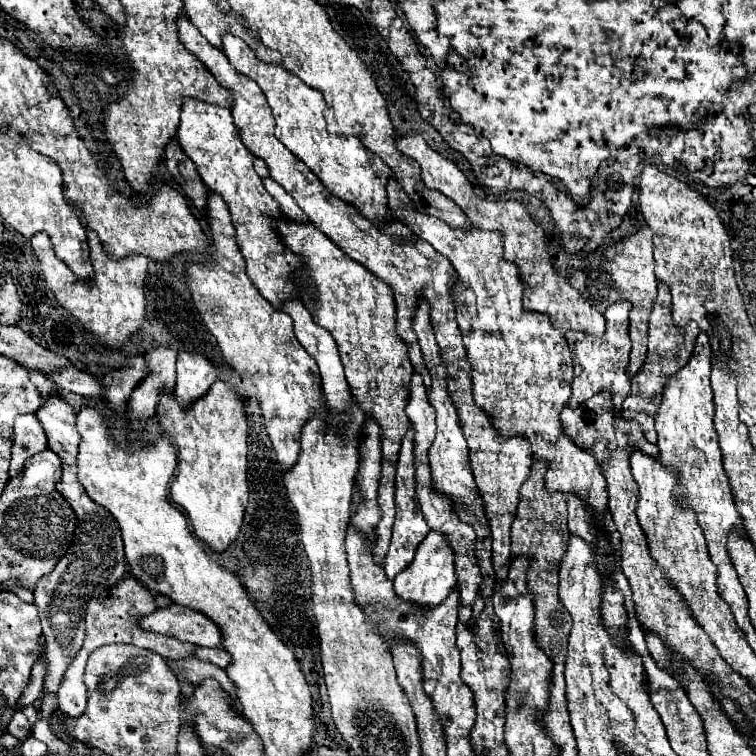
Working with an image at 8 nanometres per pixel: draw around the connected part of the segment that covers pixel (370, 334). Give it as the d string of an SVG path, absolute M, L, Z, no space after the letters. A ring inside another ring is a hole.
M278 219L276 231L282 243L300 257L302 265L294 273L294 283L300 289L302 303L312 313L314 321L330 331L334 337L342 365L346 371L346 381L358 399L366 415L374 417L382 429L382 477L378 487L380 507L384 511L378 523L378 547L374 561L382 563L394 523L394 479L396 479L396 459L400 451L402 437L410 427L410 419L404 413L410 375L414 371L408 349L396 333L396 305L390 287L368 271L362 263L350 259L338 245L334 245L320 229L312 223L298 223L290 219ZM314 291L314 297L308 293Z

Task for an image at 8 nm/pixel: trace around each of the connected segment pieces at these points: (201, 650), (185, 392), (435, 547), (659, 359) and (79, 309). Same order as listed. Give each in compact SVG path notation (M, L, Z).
M198 647L196 649L196 655L200 661L208 661L220 669L226 669L230 663L232 663L232 657L228 651L224 649L206 649L206 647Z
M178 353L178 379L174 395L182 405L202 397L218 379L218 367L202 353Z
M432 529L426 535L426 539L418 545L412 563L394 577L394 591L404 601L412 601L422 607L430 607L430 605L438 605L450 593L450 589L456 585L456 581L458 581L458 577L454 571L454 549L448 545L446 535Z
M658 281L658 297L656 297L656 303L654 303L654 309L652 309L652 315L650 315L650 329L648 329L648 335L650 335L648 357L646 357L642 369L632 377L632 391L622 405L622 413L630 419L636 419L642 425L644 435L650 443L656 443L654 423L656 423L656 411L658 411L666 381L672 373L676 373L678 369L682 369L688 363L688 359L694 351L694 341L696 341L698 333L700 333L700 329L696 327L696 323L690 323L686 327L674 325L670 289L666 287L666 283Z
M66 201L66 203L78 215L80 223L84 225L84 229L88 233L94 277L92 279L78 279L74 275L74 271L54 255L50 237L46 233L36 233L30 239L30 245L32 245L32 249L36 251L36 255L42 263L46 283L54 291L58 303L64 309L68 309L104 345L108 345L112 349L120 349L130 339L130 335L140 329L140 323L142 323L142 317L144 317L144 307L146 307L144 279L146 279L146 269L148 269L148 257L146 255L136 255L136 253L132 253L124 259L108 257L106 251L102 249L102 243L100 243L98 235L86 225L86 219L84 219L82 211L72 201Z

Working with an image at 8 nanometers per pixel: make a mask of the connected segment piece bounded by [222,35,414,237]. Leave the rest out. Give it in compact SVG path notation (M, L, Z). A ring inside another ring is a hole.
M222 35L222 51L230 59L236 71L242 75L250 77L252 81L258 83L258 87L264 91L268 105L272 109L272 115L276 119L276 137L282 141L300 161L308 165L308 169L318 175L318 179L334 193L336 197L350 201L356 205L364 217L370 221L376 221L380 229L384 229L388 235L400 235L400 237L414 237L412 231L396 221L388 209L386 203L386 179L392 175L392 171L386 167L386 163L362 147L360 139L354 135L350 137L340 137L332 135L326 129L326 119L324 119L324 99L322 93L310 85L306 85L298 75L290 73L282 65L272 65L264 63L256 57L256 53L240 39L234 35ZM394 219L394 221L388 221Z

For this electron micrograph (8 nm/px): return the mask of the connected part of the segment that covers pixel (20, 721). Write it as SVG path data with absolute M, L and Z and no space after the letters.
M16 711L16 713L14 713L14 717L12 717L12 721L8 723L6 731L8 731L10 735L14 735L16 739L20 739L20 741L28 739L30 733L32 733L32 731L30 731L30 723L28 723L28 719L24 717L22 711Z

